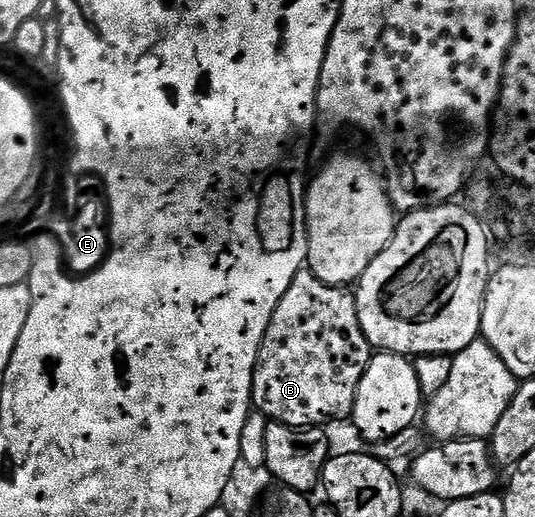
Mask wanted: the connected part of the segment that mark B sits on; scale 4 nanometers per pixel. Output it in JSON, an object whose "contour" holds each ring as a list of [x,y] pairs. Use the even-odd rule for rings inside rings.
{"contour":[[[304,268],[293,284],[289,284],[289,292],[281,296],[281,304],[277,304],[277,312],[273,312],[273,320],[269,320],[253,376],[251,401],[254,409],[266,419],[286,426],[323,428],[328,424],[342,423],[350,419],[355,407],[357,384],[361,376],[365,376],[365,368],[372,357],[373,347],[359,323],[354,293],[326,286],[310,269]]]}

